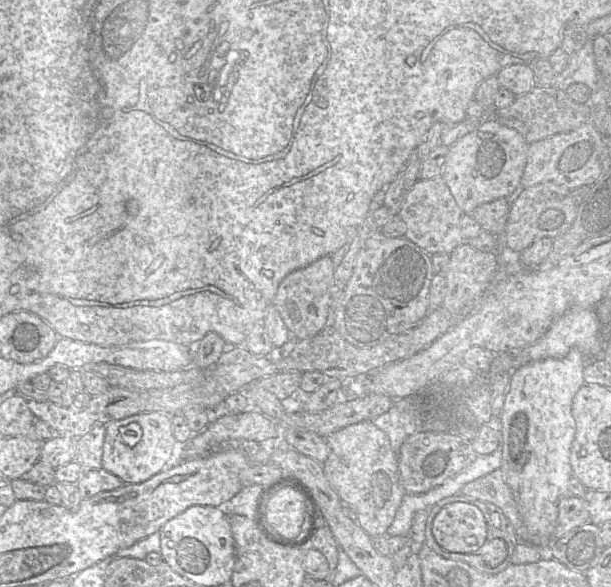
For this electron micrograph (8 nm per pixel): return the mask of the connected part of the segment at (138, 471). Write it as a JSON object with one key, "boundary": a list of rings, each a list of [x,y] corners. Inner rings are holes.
{"boundary":[[[146,412],[107,424],[102,467],[128,484],[137,484],[152,478],[169,465],[184,461],[181,460],[183,443],[176,439],[173,432],[173,416],[165,412]]]}

